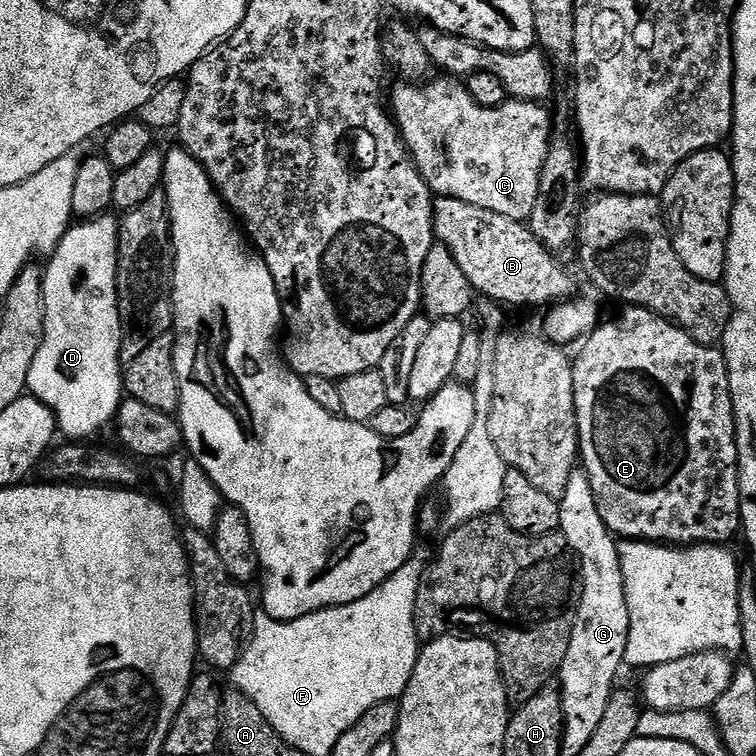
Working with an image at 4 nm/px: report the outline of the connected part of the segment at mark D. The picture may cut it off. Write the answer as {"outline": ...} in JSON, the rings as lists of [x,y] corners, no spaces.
{"outline":[[[112,214],[97,216],[95,220],[76,222],[69,227],[62,242],[51,253],[44,277],[44,337],[30,366],[27,391],[49,408],[56,416],[56,426],[72,442],[88,442],[111,425],[116,411],[125,399],[124,373],[120,363],[120,347],[124,327],[120,321],[120,307],[116,297],[116,267],[120,226]]]}

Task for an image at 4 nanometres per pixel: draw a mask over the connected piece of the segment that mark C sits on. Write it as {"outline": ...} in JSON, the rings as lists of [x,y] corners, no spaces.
{"outline":[[[436,79],[421,84],[400,82],[390,92],[390,115],[408,155],[416,162],[416,169],[437,197],[461,199],[508,219],[527,221],[534,210],[534,198],[538,198],[538,178],[542,174],[542,162],[546,162],[548,145],[552,142],[554,120],[550,112],[548,116],[539,103],[511,98],[497,108],[478,106],[459,79]]]}

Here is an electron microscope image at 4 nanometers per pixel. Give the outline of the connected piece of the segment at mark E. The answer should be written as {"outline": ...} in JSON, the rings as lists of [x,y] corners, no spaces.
{"outline":[[[628,306],[623,309],[617,320],[601,323],[596,329],[579,345],[580,353],[574,356],[572,365],[572,377],[574,378],[574,406],[576,407],[576,425],[580,431],[580,447],[578,449],[579,459],[582,461],[583,471],[587,472],[590,478],[590,486],[594,490],[594,502],[598,502],[598,514],[602,514],[602,522],[617,537],[625,540],[651,541],[658,545],[687,546],[697,544],[715,544],[727,545],[727,540],[732,540],[741,531],[740,522],[740,459],[738,458],[738,446],[736,445],[736,415],[734,414],[734,402],[730,394],[730,378],[728,377],[728,363],[724,361],[723,351],[719,347],[700,344],[689,332],[683,332],[682,329],[671,320],[662,318],[645,308]]]}

